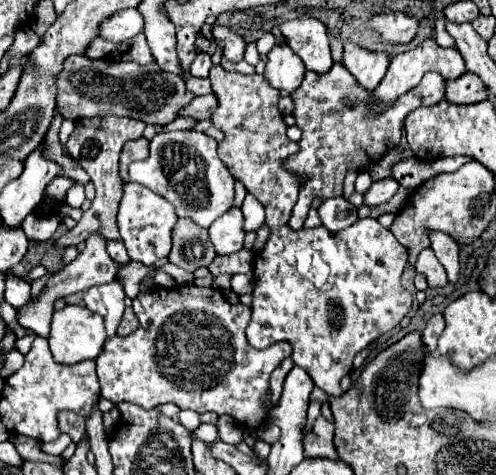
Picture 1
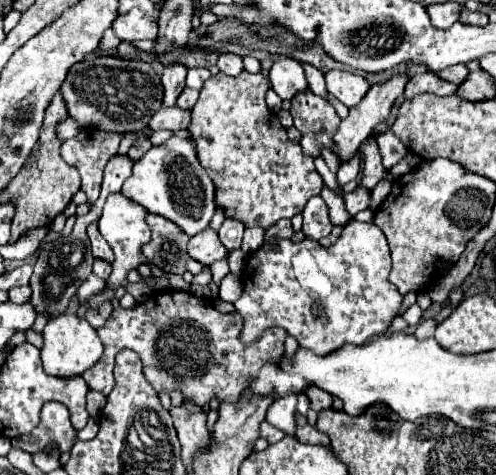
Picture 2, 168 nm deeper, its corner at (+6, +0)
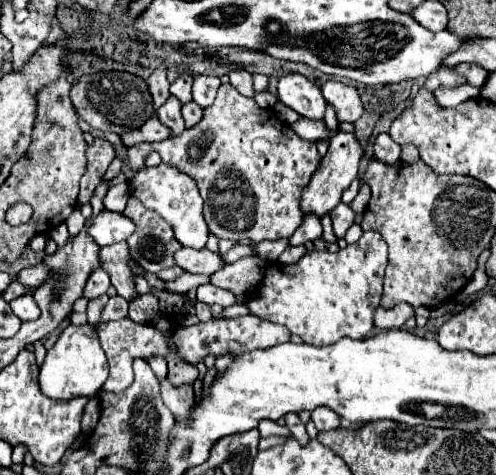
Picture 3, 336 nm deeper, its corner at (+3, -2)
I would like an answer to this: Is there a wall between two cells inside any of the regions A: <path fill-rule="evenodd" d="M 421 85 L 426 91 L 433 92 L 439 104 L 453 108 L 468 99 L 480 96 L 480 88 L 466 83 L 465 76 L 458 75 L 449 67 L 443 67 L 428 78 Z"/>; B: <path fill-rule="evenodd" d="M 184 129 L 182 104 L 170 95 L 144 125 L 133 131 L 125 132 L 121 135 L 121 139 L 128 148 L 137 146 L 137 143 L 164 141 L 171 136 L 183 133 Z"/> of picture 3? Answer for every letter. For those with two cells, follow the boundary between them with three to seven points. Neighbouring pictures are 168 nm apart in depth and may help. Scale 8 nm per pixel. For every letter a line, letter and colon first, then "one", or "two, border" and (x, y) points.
A: two, border (465, 83), (463, 82), (453, 87), (438, 87), (433, 92)
B: two, border (155, 113), (164, 124), (172, 135)

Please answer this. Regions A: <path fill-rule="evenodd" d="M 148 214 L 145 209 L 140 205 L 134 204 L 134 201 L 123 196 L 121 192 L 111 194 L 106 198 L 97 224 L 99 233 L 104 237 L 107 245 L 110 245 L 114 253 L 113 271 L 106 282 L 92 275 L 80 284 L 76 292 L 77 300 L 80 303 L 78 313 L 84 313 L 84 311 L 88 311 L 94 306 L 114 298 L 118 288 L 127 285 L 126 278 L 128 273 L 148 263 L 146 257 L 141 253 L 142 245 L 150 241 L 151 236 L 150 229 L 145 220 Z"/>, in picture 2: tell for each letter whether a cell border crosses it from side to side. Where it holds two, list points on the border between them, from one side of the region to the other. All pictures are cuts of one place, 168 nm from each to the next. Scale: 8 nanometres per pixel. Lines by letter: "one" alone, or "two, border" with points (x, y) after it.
A: two, border (105, 282), (106, 288), (103, 291), (80, 304)

